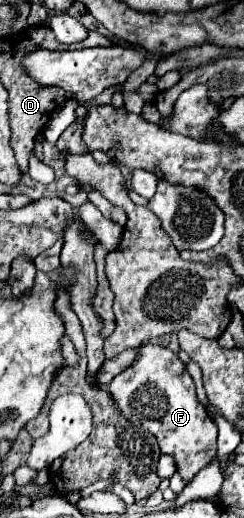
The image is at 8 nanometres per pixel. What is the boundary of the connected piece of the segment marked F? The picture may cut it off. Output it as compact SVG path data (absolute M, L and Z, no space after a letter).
M143 345L137 349L139 361L119 373L109 383L109 393L123 417L153 433L159 441L161 453L175 459L177 471L185 481L203 469L217 451L217 425L211 421L207 409L199 403L195 383L181 359L159 345Z

